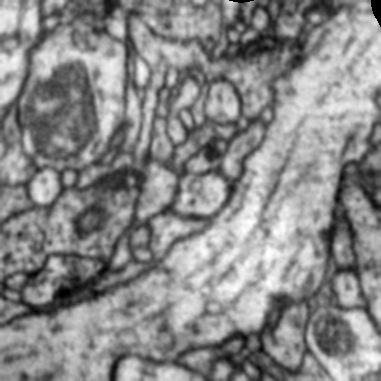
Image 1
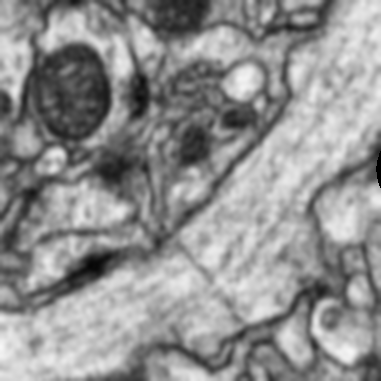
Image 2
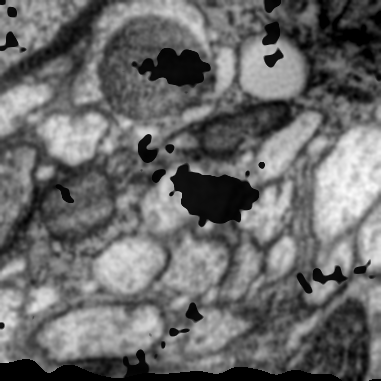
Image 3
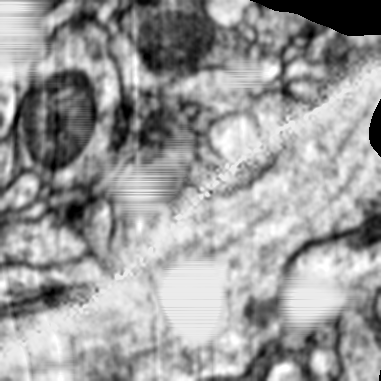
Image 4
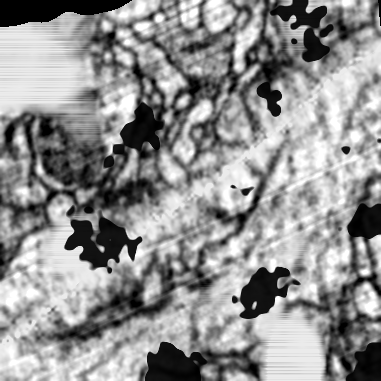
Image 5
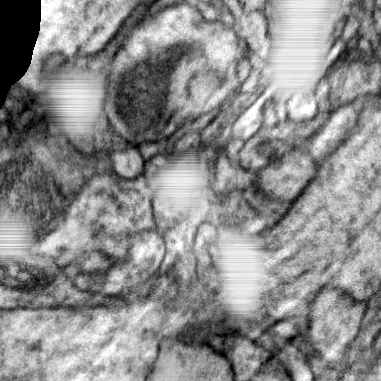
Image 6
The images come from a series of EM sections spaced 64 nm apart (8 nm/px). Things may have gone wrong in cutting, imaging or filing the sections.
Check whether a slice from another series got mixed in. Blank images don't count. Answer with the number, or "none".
3

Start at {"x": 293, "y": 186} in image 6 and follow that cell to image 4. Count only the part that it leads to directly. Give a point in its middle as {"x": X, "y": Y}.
{"x": 138, "y": 230}

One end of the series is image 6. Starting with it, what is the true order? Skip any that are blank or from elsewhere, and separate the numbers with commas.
6, 5, 1, 2, 4

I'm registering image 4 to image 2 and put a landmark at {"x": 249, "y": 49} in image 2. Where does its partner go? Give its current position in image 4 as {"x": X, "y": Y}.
{"x": 245, "y": 104}

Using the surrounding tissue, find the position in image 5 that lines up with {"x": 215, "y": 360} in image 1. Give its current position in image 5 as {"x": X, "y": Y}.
{"x": 236, "y": 376}

